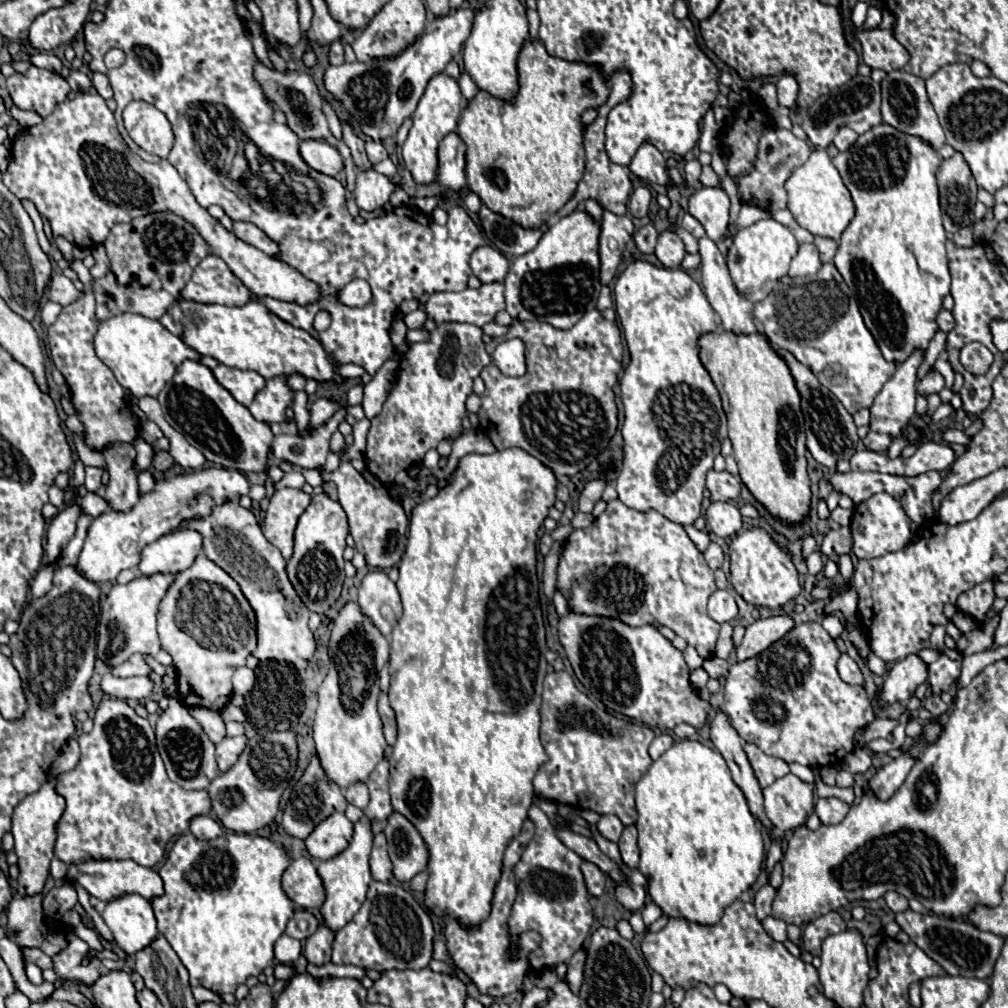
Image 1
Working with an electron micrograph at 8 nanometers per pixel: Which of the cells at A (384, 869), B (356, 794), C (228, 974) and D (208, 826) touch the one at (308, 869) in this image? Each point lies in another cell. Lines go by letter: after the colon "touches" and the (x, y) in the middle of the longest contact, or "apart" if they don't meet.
A: apart
B: apart
C: touches (283, 887)
D: apart

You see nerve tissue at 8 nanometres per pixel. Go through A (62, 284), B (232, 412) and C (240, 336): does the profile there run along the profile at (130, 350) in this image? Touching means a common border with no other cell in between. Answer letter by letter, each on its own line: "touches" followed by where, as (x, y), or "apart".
A: apart
B: touches (175, 373)
C: touches (180, 338)

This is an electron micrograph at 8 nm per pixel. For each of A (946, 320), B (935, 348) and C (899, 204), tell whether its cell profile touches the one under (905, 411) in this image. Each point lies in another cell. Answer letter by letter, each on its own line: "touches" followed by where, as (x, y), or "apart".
A: apart
B: touches (920, 366)
C: touches (910, 354)

